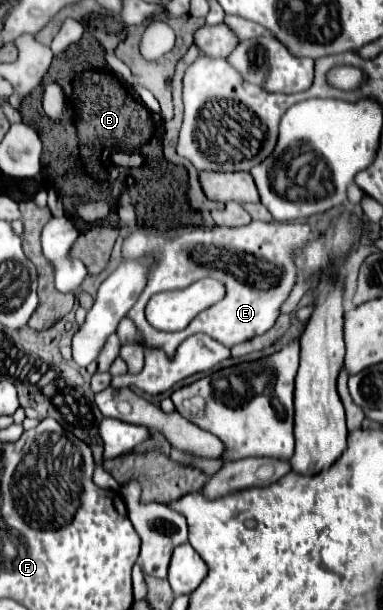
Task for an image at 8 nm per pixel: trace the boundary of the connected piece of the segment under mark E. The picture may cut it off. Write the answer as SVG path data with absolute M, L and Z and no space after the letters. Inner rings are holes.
M251 221L251 225L239 227L239 229L229 229L229 227L215 227L215 229L191 229L191 231L183 231L175 237L161 237L157 233L149 233L149 231L135 231L131 233L125 241L123 241L123 251L121 257L123 259L137 259L137 257L151 257L155 259L151 263L151 269L147 273L147 285L141 291L137 303L133 305L133 309L127 313L127 319L131 319L141 335L141 343L151 347L151 349L161 349L167 355L173 355L175 349L179 347L179 343L195 333L205 333L211 339L215 339L217 343L221 343L227 349L233 349L239 343L251 341L263 333L267 333L277 317L281 315L281 305L287 301L287 297L291 295L293 287L299 283L299 267L295 263L295 255L313 239L317 239L319 233L307 225L307 223L263 223L263 221ZM199 279L217 279L225 285L225 297L215 303L213 307L209 307L207 311L201 311L187 329L183 331L175 331L175 333L165 333L159 329L149 327L147 319L145 319L145 305L149 301L151 295L161 293L161 291L175 291L175 289L185 289L191 283L199 281Z

